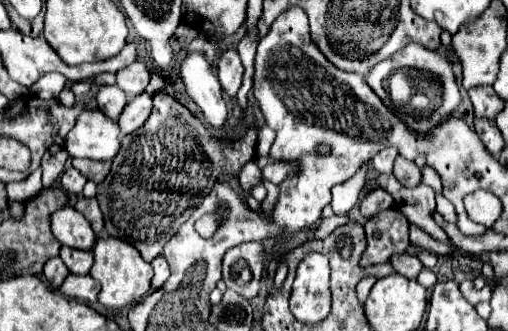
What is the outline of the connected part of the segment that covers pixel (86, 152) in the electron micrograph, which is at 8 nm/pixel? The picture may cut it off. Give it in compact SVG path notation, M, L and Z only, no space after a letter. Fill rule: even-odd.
M83 111L67 135L65 147L71 157L109 161L121 147L119 125L109 117L103 117L99 111Z

